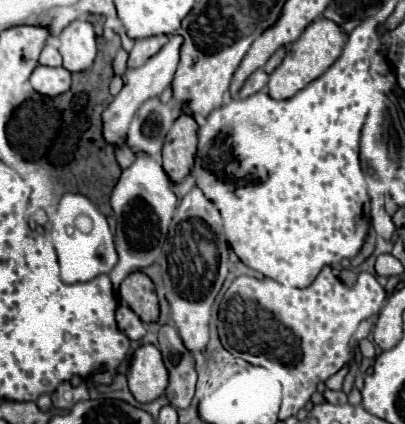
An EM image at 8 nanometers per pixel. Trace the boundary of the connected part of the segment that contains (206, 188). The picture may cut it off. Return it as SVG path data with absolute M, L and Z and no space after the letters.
M375 16L363 20L363 24L359 24L347 36L347 44L345 44L341 56L337 58L337 62L325 74L321 74L317 80L313 80L307 88L297 92L293 98L289 98L289 100L273 100L265 92L257 92L255 96L249 96L247 100L233 98L229 104L223 104L219 108L215 108L207 116L205 126L199 128L199 150L197 150L195 166L193 166L191 174L195 178L197 188L221 212L223 232L219 232L217 246L219 246L219 252L221 252L223 260L225 258L233 258L234 256L234 258L239 258L247 268L253 268L253 270L261 272L265 278L271 278L271 280L275 280L279 284L293 286L293 288L307 288L307 286L313 284L313 280L317 278L317 274L321 272L323 266L337 264L343 258L355 258L359 254L359 250L361 250L361 246L365 242L367 230L369 230L369 196L367 196L365 176L363 176L361 162L359 162L359 134L361 134L365 116L367 116L369 106L371 106L371 96L375 94L375 84L373 84L371 74L369 74L369 64L371 64L369 62L369 46L371 48L381 47L379 43L380 38L377 33L377 26L379 24L381 24L381 20L375 18Z

